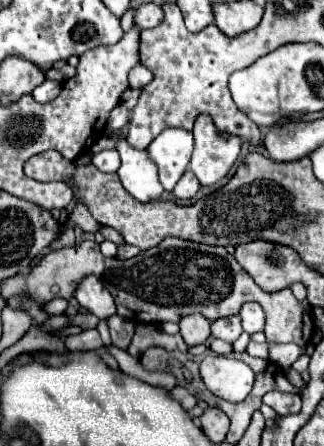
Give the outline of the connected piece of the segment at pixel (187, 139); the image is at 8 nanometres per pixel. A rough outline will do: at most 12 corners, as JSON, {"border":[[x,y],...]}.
{"border":[[163,130],[147,148],[165,190],[187,170],[193,134]]}

